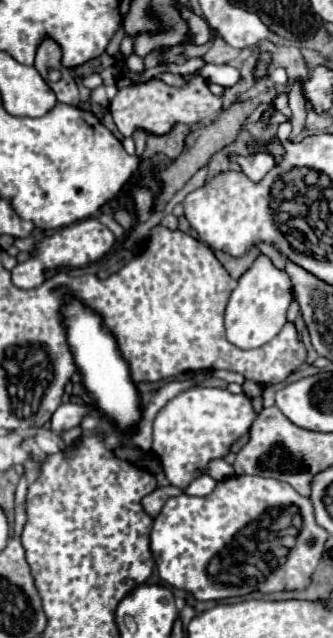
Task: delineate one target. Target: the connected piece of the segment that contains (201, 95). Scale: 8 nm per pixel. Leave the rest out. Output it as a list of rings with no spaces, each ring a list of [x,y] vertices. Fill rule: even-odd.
[[[199,74],[191,76],[191,80],[181,88],[169,86],[157,78],[135,82],[127,76],[121,76],[117,86],[119,86],[119,92],[111,100],[109,110],[123,136],[131,136],[135,130],[145,130],[147,134],[161,136],[161,134],[167,134],[175,124],[197,124],[203,120],[211,120],[223,106],[223,100],[211,94],[207,80]]]

